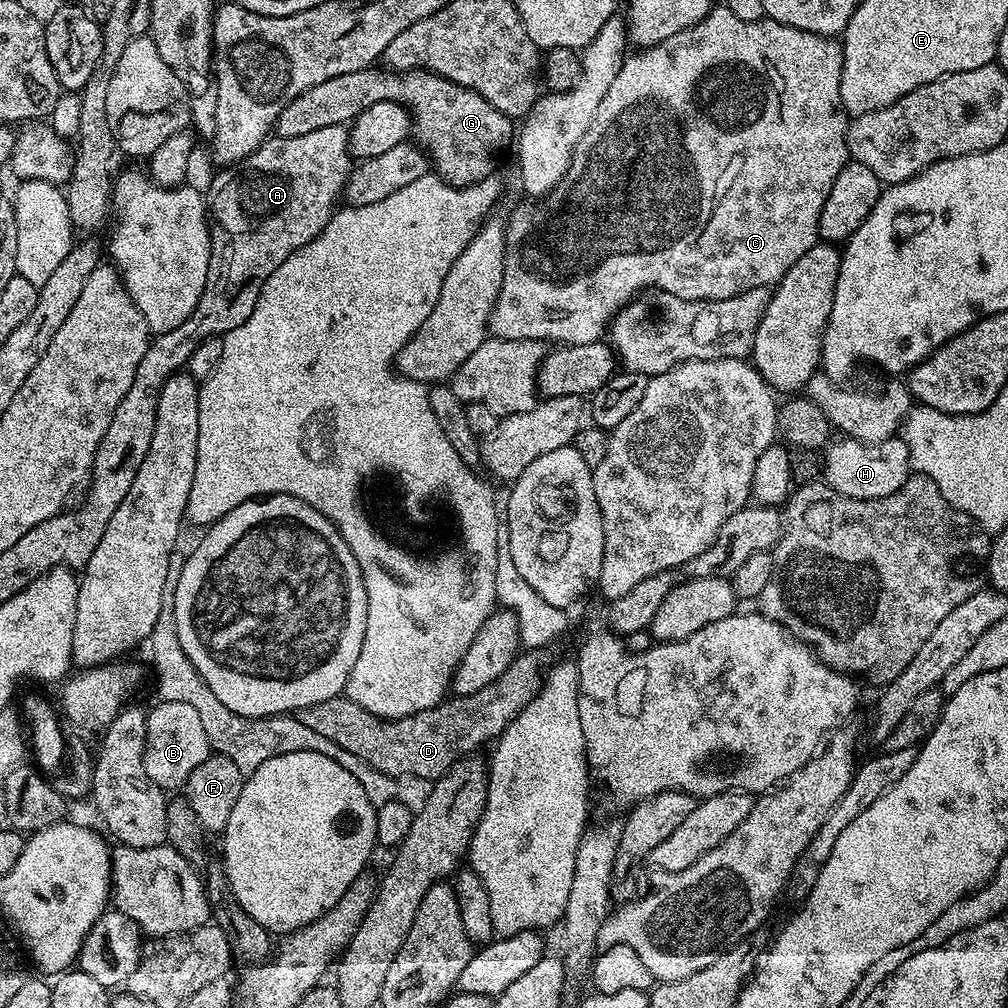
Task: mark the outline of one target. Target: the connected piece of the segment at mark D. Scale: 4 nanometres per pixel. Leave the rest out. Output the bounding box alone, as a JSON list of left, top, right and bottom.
[298,648,550,782]

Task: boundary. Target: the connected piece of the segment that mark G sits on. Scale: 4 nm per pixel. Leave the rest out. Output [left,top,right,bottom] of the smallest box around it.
[274,66,514,188]

